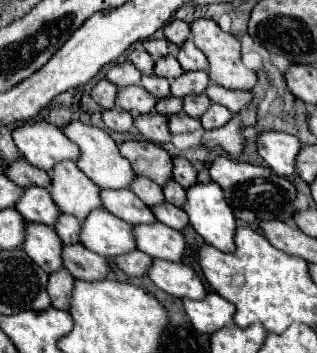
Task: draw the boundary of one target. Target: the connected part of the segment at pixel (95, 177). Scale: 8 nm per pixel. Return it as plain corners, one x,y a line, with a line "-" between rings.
70,121
68,125
60,127
60,131
78,145
80,157
76,159
76,167
88,179
92,179
98,187
104,187
104,189
124,189
134,179
134,171
132,171
130,163
120,155
118,145
114,143
114,139
106,131
102,131
102,129
94,127
94,125
86,125
82,121

